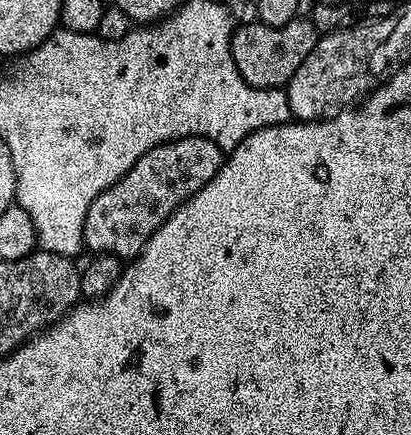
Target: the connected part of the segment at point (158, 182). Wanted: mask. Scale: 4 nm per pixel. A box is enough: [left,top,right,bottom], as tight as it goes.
[84,137,225,259]

